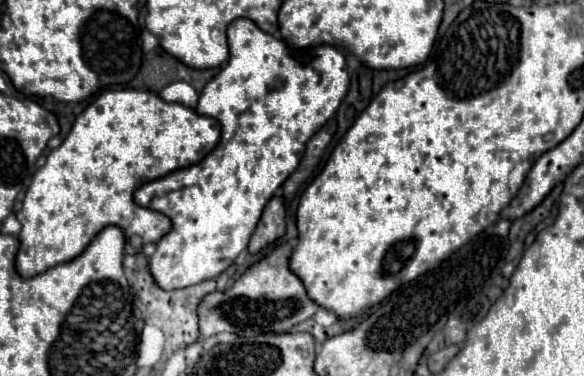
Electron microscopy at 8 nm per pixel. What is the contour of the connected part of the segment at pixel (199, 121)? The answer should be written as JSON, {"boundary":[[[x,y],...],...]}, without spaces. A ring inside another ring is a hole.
{"boundary":[[[106,90],[106,92],[102,92],[102,94],[76,118],[76,122],[74,122],[70,134],[66,136],[66,140],[64,140],[56,150],[52,150],[52,152],[48,154],[46,164],[44,164],[42,168],[38,168],[38,172],[34,174],[34,180],[32,180],[28,192],[26,192],[22,210],[16,214],[18,222],[22,224],[22,230],[20,230],[20,236],[18,236],[18,240],[20,240],[20,250],[18,250],[18,254],[16,254],[16,270],[18,270],[18,274],[20,274],[22,278],[34,278],[34,276],[38,276],[38,274],[42,274],[42,272],[46,272],[46,270],[58,266],[58,264],[70,262],[72,258],[80,256],[80,254],[86,250],[86,246],[92,242],[92,238],[94,238],[102,228],[106,228],[106,226],[110,226],[110,224],[120,226],[126,236],[138,234],[138,236],[142,236],[146,242],[158,242],[164,234],[168,234],[168,232],[172,230],[172,222],[170,222],[168,216],[164,216],[164,214],[160,214],[160,212],[154,212],[154,210],[150,210],[150,208],[142,208],[142,206],[134,204],[134,190],[136,190],[144,180],[156,180],[156,178],[162,178],[162,176],[166,176],[166,174],[170,174],[170,172],[174,172],[174,170],[180,170],[180,168],[198,164],[208,152],[212,152],[212,150],[216,148],[218,140],[220,140],[220,124],[218,124],[218,120],[208,118],[208,116],[198,116],[192,108],[186,108],[186,106],[182,106],[182,104],[164,102],[164,100],[162,100],[158,94],[154,94],[154,92],[148,92],[148,90]]]}

